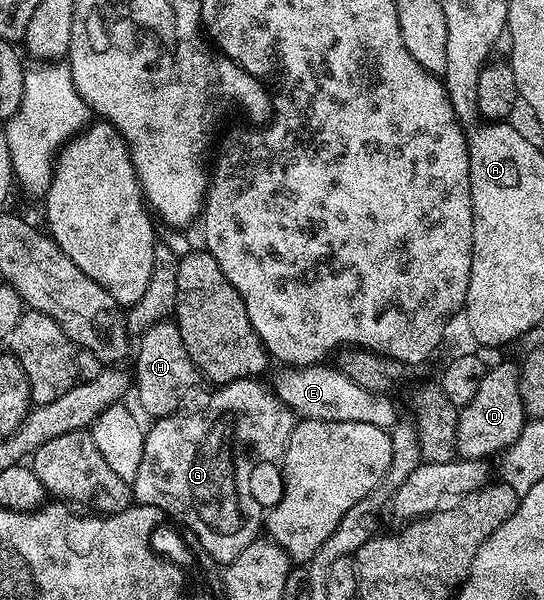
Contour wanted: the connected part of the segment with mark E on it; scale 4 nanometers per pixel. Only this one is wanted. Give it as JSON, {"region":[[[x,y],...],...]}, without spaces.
{"region":[[[332,364],[315,366],[285,365],[270,382],[271,389],[282,404],[292,410],[297,419],[326,420],[327,422],[357,422],[374,424],[378,428],[391,431],[398,421],[392,398],[387,394],[366,392],[359,384],[354,384],[350,376],[337,370]]]}

